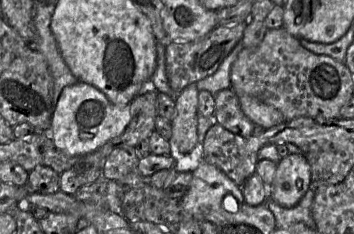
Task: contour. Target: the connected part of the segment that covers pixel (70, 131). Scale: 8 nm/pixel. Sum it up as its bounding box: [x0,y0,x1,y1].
[48,81,131,155]

